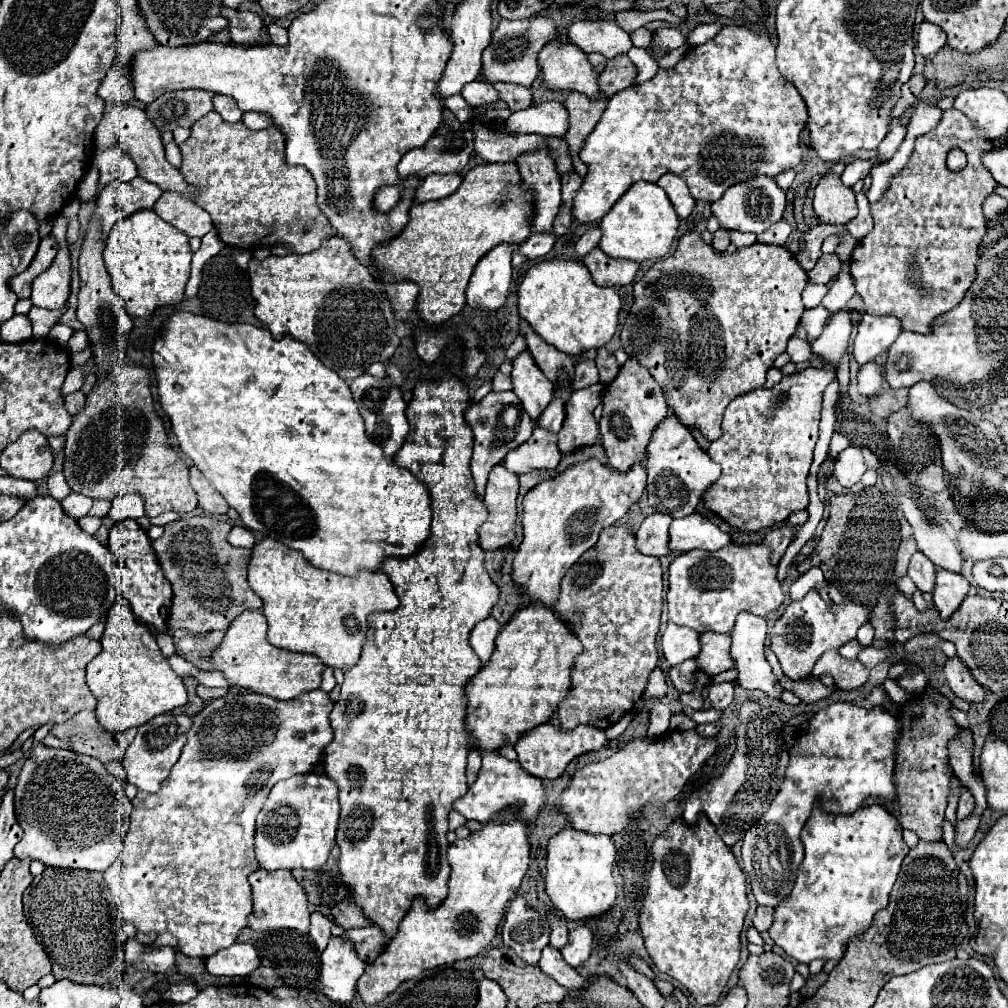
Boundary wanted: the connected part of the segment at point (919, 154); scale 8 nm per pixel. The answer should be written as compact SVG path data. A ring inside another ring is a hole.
M944 110L938 126L916 138L908 164L892 176L884 196L870 204L874 228L858 242L850 256L850 274L868 314L896 316L902 330L926 334L930 332L930 324L936 316L946 314L962 302L966 290L976 280L980 244L988 230L988 218L982 214L982 204L998 186L988 168L982 164L982 154L992 148L992 140L982 130L976 130L974 122L960 110ZM954 148L960 148L968 160L960 172L952 172L946 166L946 156Z

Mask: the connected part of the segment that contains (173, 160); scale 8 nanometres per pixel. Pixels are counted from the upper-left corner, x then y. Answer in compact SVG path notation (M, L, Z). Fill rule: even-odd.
M170 142L170 144L165 145L165 155L170 164L172 164L176 168L180 167L182 157L179 145L176 144L176 142Z

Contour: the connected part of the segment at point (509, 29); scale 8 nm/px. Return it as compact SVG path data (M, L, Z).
M532 16L522 20L502 20L492 36L490 46L484 50L482 72L486 74L488 82L512 82L512 84L522 84L526 88L532 88L532 82L540 74L538 54L548 42L554 40L560 40L560 36L552 18Z

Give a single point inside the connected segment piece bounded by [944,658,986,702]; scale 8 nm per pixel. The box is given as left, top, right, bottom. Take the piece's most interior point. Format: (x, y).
(961, 683)

